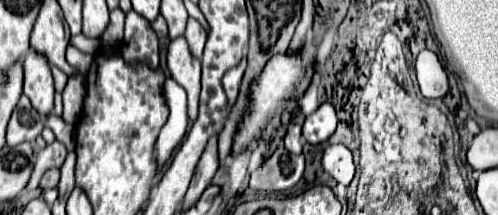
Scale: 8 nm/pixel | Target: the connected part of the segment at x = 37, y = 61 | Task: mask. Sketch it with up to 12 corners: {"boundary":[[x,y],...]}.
{"boundary":[[29,52],[23,94],[41,116],[53,112],[53,76],[45,56]]}

